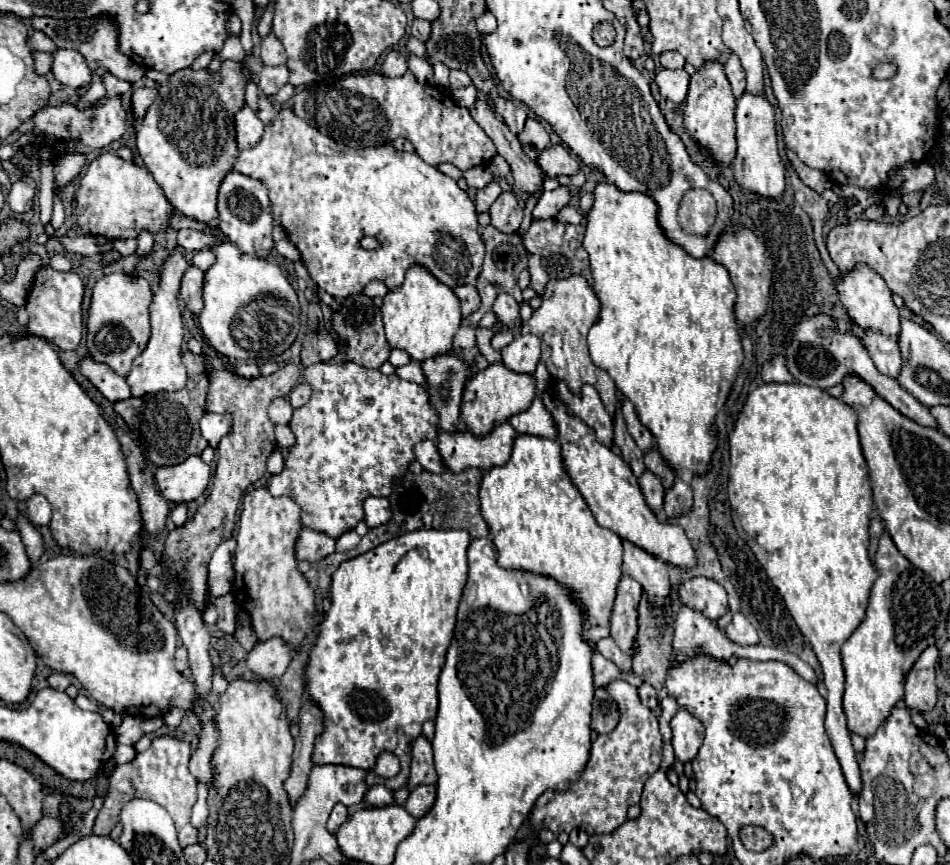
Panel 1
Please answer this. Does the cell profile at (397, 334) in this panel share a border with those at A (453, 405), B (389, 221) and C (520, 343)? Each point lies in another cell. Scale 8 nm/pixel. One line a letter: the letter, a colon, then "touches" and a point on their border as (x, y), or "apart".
A: touches (435, 357)
B: touches (427, 271)
C: apart

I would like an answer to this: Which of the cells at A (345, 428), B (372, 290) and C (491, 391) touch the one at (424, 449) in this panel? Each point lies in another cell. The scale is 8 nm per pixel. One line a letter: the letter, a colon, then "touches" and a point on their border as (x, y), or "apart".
A: touches (418, 441)
B: apart
C: apart

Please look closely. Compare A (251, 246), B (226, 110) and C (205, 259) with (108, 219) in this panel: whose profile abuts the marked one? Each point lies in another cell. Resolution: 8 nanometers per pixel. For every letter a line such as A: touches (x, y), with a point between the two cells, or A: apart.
A: apart
B: touches (161, 188)
C: apart

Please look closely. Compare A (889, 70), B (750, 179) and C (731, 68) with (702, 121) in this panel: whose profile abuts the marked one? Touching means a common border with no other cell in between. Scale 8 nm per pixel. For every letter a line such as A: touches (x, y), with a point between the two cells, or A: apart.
A: apart
B: touches (735, 131)
C: touches (729, 82)

